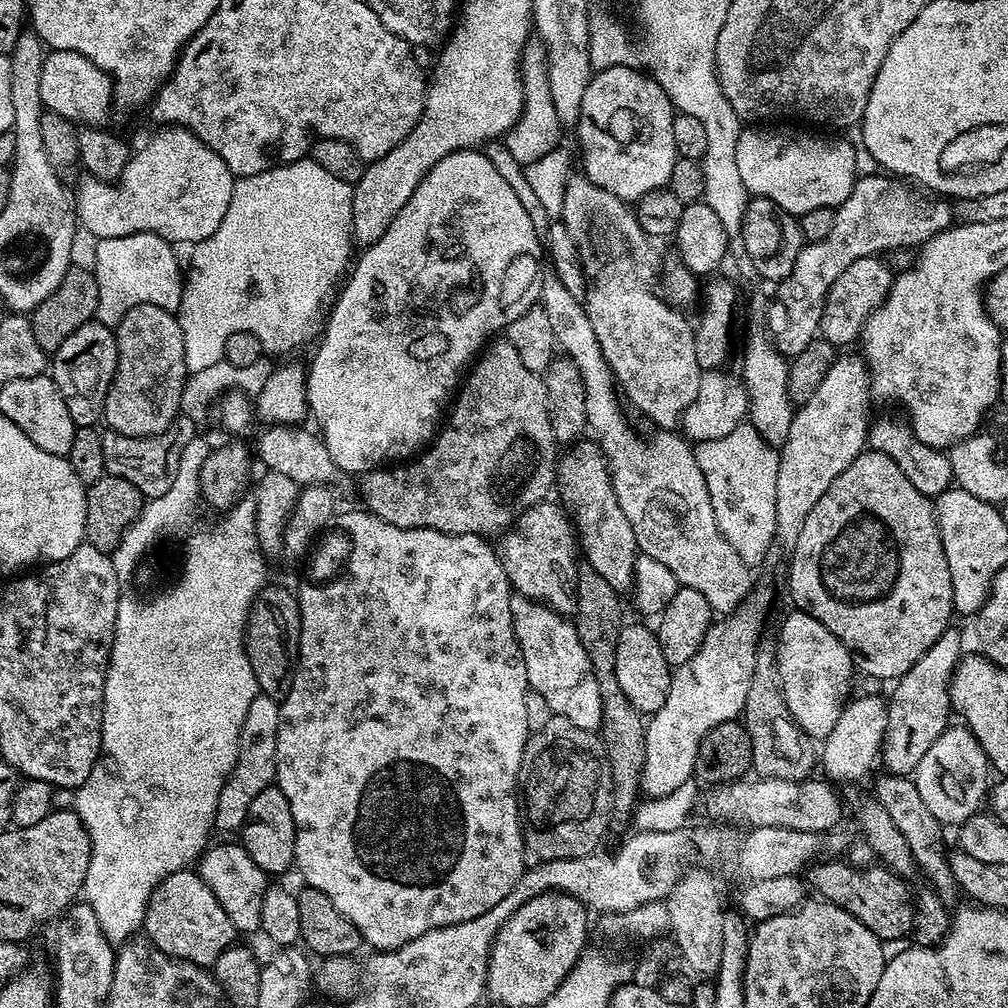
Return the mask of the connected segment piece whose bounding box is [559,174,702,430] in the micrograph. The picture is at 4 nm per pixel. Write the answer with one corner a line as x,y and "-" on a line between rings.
572,174
566,182
565,197
562,201
562,212
559,219
564,223
569,231
572,231
574,238
574,246
576,254
580,258
580,266
583,275
592,285
587,285
586,295
583,297
582,303
585,314
589,316
589,322
594,328
594,334
597,335
598,345
601,347
602,354
605,356
606,362
612,371
615,380
615,387
622,393
623,399
628,399
638,411
644,416
649,416
660,430
672,430
679,425
680,415
686,410
686,406
690,406
690,402
694,400
698,394
698,386
700,385
701,368
698,366
698,354
696,353
696,334
693,325
688,325
688,320
683,316
683,311
677,310
673,305
667,303
658,291
658,281
662,276
662,259
656,253
657,245
654,243
653,237
647,236
642,230
642,226
638,226
638,218
635,211
625,201
619,200
614,194
610,194
606,190
602,190
602,186
594,186
594,182
590,182
583,174

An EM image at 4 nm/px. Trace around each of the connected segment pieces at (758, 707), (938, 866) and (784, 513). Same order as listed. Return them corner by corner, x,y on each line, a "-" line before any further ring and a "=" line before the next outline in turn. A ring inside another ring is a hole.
764,634
756,647
754,675
742,713
742,723
750,734
752,769
761,779
800,782
811,777
818,754
817,751
816,754
814,752
813,739
805,735
791,720
780,688
776,640
773,635
=
889,772
882,773
878,777
872,794
876,797
883,809
890,814
891,821
898,826
910,846
913,863
918,872
927,876
927,883
935,891
939,900
948,907
955,905
960,898
960,891
953,871
950,870
946,847
944,848
944,826
940,820
934,818
930,810
926,807
926,802
922,801
922,796
918,793
915,779
909,775
898,776
-
956,901
956,902
955,902
=
841,355
826,370
826,378
818,382
818,390
810,394
810,402
799,405
795,409
792,421
790,422
790,434
786,434
786,442
783,448
779,449
780,461
778,462
778,486
774,498
774,514
776,515
776,538
775,543
790,550
798,542
798,534
802,534
802,525
806,522
806,514
814,510
818,498
826,494
830,482
858,458
860,452
865,451
868,442
868,400
870,401
870,377
868,366
859,355

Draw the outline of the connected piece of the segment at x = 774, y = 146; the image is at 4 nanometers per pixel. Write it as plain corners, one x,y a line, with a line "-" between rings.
748,126
741,131
738,138
738,174
742,178
742,182
746,186
749,197
761,196
766,198
770,202
774,202
782,210
786,210
790,215
799,218
802,214
806,214
806,210
818,210
819,208
831,208
833,210
840,207
842,202
846,202
846,198
850,194
850,190
857,182
856,175
856,163
854,162
854,148
852,143
846,138
840,138
835,140
835,135
832,134
820,134
824,136
815,136
815,131
804,130
808,132
775,132
775,127
772,126

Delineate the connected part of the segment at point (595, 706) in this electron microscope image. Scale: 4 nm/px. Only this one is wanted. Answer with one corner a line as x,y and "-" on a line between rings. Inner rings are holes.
519,594
510,602
512,629
522,650
522,662
526,662
528,687
542,694
550,706
553,716
561,716
582,730
596,732
602,722
604,699
598,690
598,678
578,642
578,630
567,615
553,612
547,604
531,600

